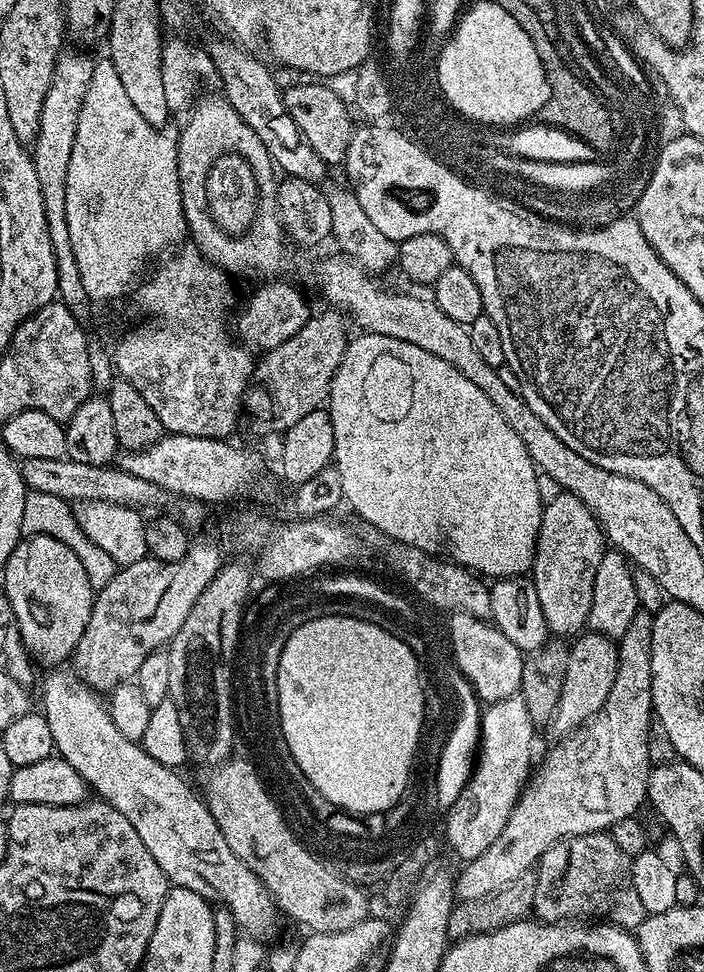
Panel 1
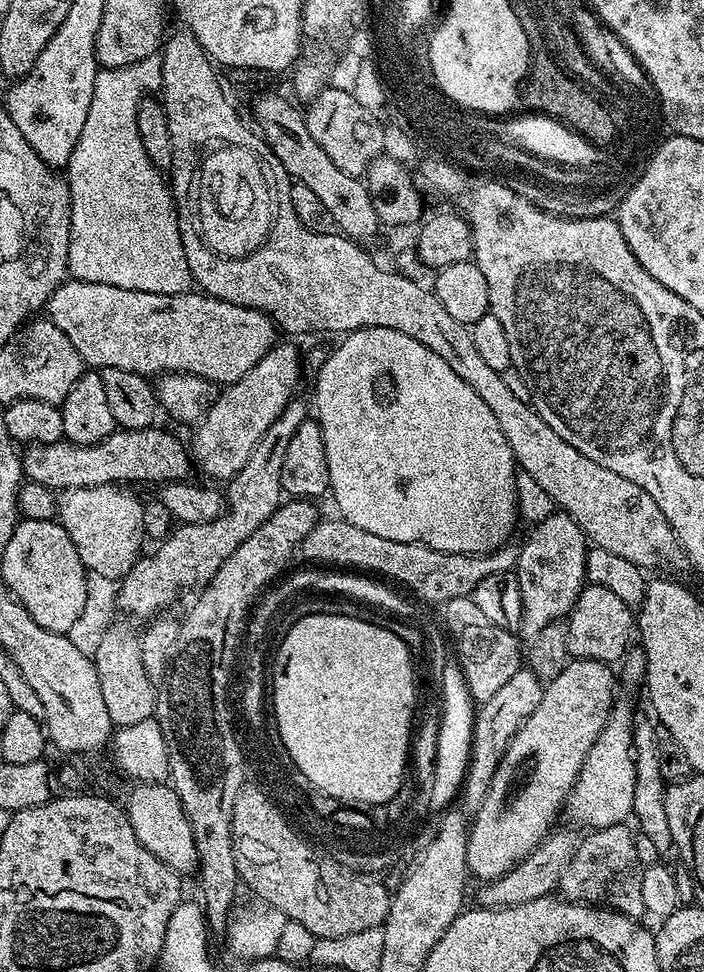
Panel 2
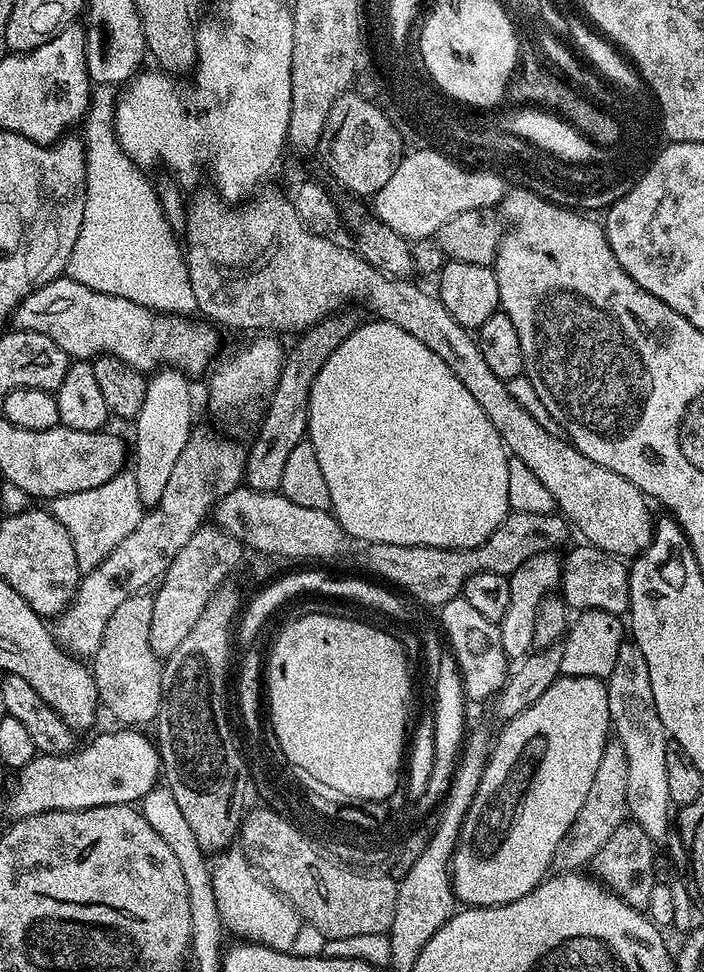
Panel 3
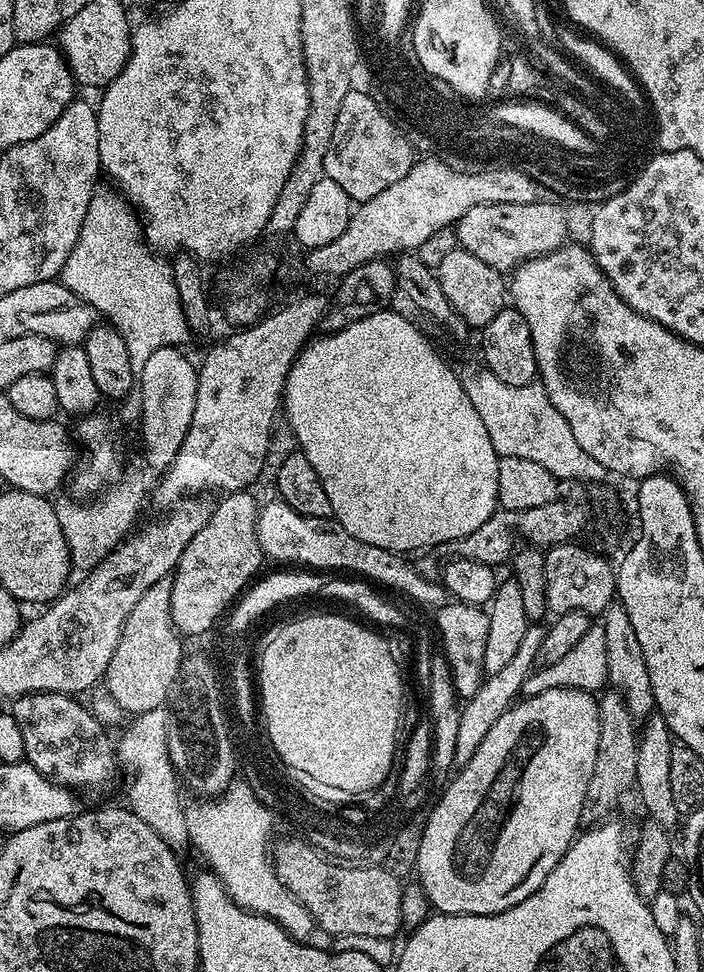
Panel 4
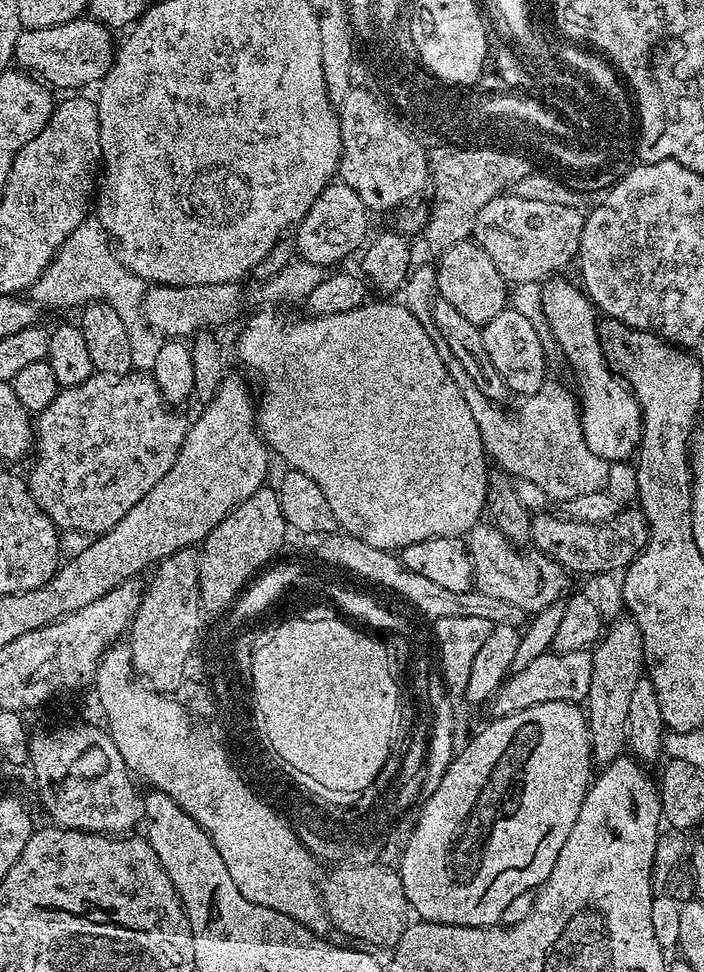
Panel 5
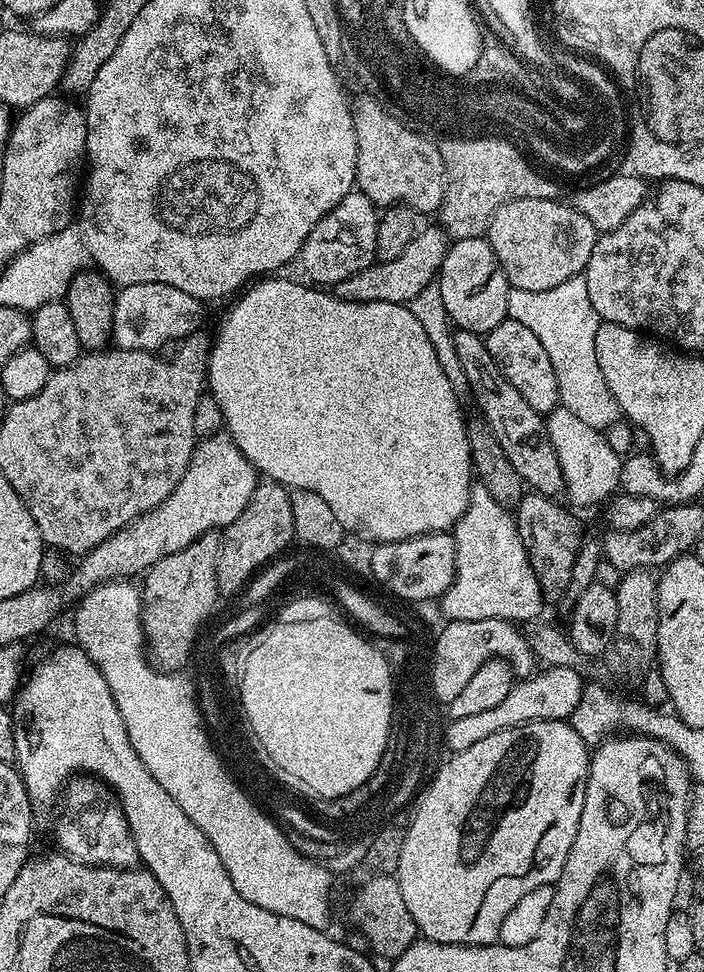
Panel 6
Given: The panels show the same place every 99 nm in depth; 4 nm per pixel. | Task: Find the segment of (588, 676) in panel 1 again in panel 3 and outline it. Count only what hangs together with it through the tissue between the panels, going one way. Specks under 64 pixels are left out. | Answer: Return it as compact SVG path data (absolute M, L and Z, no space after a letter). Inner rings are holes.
M559 676L548 687L546 694L534 702L526 710L522 710L514 719L507 721L504 728L494 736L488 753L486 770L482 774L482 782L478 782L478 794L474 794L474 802L470 802L470 810L466 810L460 837L456 840L456 849L452 851L452 863L450 875L452 878L452 890L456 894L457 901L464 906L478 908L495 908L507 906L515 900L523 900L526 894L530 894L549 875L552 868L554 850L558 850L558 842L566 838L566 830L578 818L578 810L582 810L582 802L586 802L586 794L590 790L590 782L594 782L594 774L598 774L598 762L602 762L602 750L610 739L610 707L607 706L607 686L605 681L598 678L578 678L577 676Z

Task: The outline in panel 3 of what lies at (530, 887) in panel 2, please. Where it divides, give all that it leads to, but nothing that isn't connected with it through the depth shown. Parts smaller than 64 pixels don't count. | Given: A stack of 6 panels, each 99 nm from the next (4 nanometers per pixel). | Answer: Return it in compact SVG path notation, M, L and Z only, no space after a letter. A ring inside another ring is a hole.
M615 738L609 739L602 750L602 762L598 762L598 774L594 774L594 782L590 782L590 790L586 794L586 802L582 802L582 810L578 810L578 818L566 830L566 838L558 842L558 850L554 850L552 868L557 873L574 872L591 865L594 854L606 846L610 834L618 830L626 822L629 815L626 802L626 785L628 779L628 760L626 750Z

